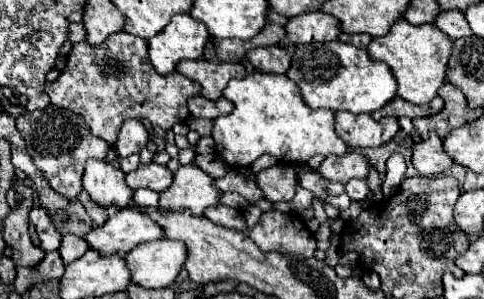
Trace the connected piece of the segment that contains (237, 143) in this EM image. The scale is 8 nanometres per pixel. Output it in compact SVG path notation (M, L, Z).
M254 72L242 80L234 78L224 90L224 96L234 102L234 110L214 120L212 138L216 142L216 154L230 168L246 170L264 154L284 164L306 164L316 154L342 156L348 152L348 146L334 132L334 114L330 110L308 108L288 76Z

